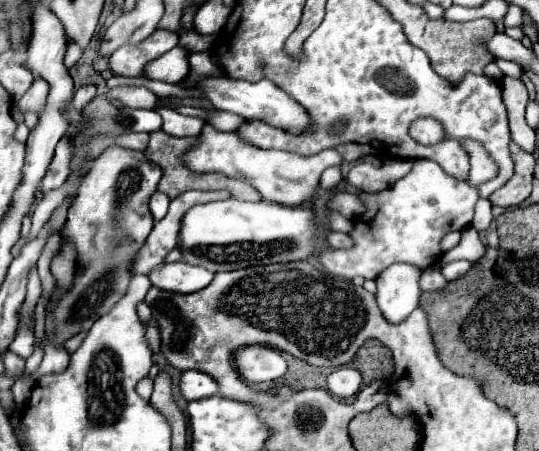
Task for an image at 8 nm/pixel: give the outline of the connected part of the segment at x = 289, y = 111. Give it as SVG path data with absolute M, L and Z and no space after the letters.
M217 77L217 79L207 79L207 81L201 81L199 87L205 91L205 97L215 105L215 109L221 109L221 111L231 111L231 113L237 113L241 115L243 119L249 119L249 121L263 121L271 127L277 127L277 129L283 129L291 135L303 135L303 133L309 133L309 125L311 125L311 117L309 113L305 111L303 105L299 105L293 97L289 97L283 89L279 89L273 81L269 79L261 79L257 83L251 83L251 81L243 81L243 79L233 79L233 77Z

